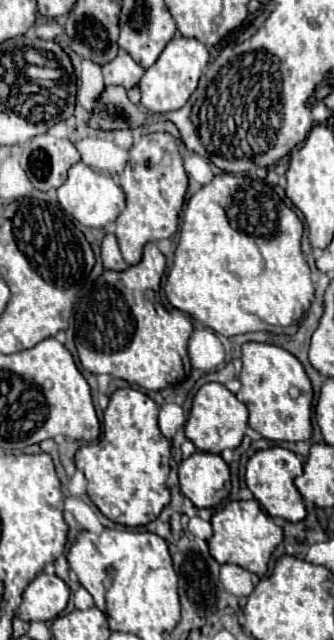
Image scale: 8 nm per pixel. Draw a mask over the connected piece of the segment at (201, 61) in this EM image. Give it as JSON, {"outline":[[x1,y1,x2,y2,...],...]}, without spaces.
{"outline":[[175,36,165,50,161,52,161,56,157,58,157,64,149,66,139,82,139,90,141,90,141,104,149,110,149,112,171,112,181,108,189,96,195,92,199,78,205,74,207,70,207,62,209,62,209,52,205,48,205,44,201,44,195,38,183,38,183,36]]}

